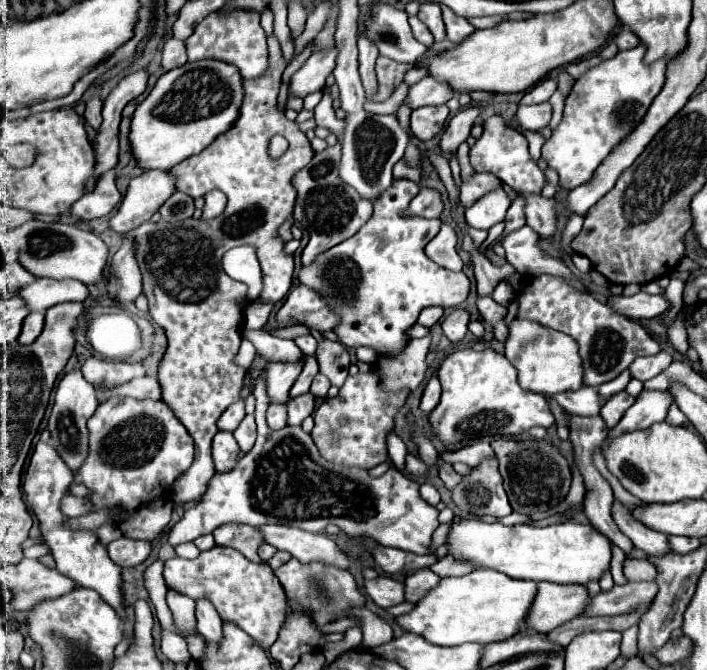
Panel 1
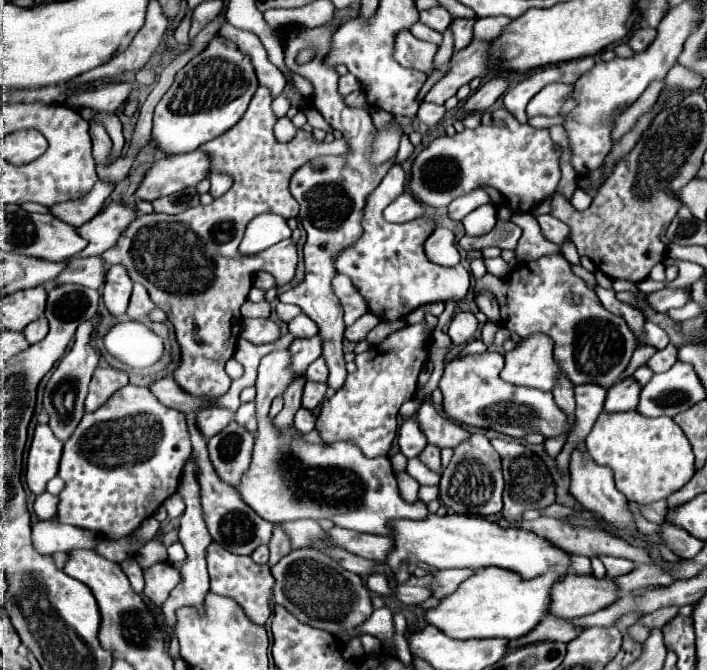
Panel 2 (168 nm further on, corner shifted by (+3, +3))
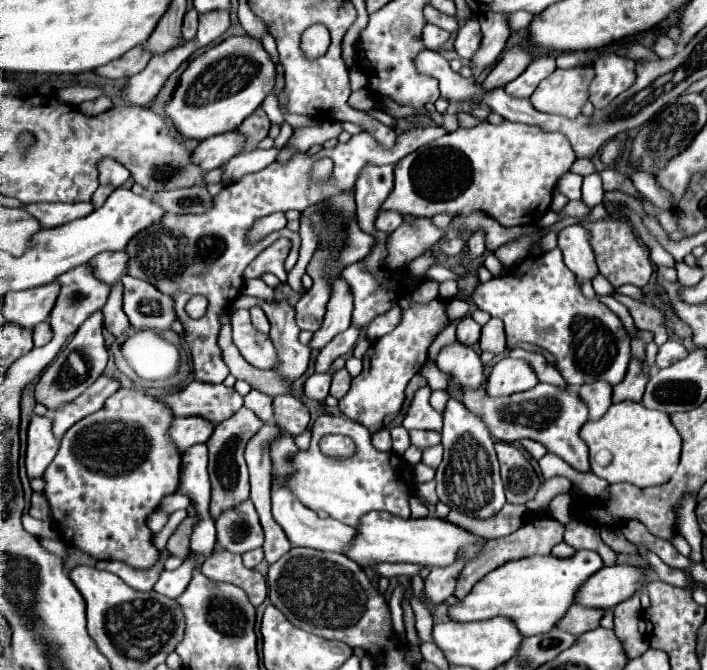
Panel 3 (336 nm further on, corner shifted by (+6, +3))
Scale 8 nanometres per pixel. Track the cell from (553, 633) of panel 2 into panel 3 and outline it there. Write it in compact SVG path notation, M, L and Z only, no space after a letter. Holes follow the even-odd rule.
M574 604L566 616L560 620L558 628L564 628L566 632L578 636L578 634L584 634L596 626L600 626L600 620L604 616L606 610L596 610L596 608L588 608L588 606L582 606L582 604Z

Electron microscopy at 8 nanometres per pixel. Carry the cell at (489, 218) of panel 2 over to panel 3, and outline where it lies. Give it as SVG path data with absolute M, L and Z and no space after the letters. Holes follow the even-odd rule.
M480 232L472 234L470 240L468 240L468 250L466 250L468 260L480 258L484 252L486 252L486 248L484 248L484 234L480 234Z

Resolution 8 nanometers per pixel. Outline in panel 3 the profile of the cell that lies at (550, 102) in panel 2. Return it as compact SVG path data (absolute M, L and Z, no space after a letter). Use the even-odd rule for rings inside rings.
M576 66L568 70L556 68L546 80L540 82L530 102L536 110L576 118L588 102L588 86L594 78L592 66Z

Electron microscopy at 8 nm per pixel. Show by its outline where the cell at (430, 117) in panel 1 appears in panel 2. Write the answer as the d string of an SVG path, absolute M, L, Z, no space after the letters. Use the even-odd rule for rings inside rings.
M421 102L421 106L419 106L415 118L417 118L419 122L427 124L429 128L433 128L433 126L437 126L437 124L441 122L443 114L445 114L445 106L431 104L431 102Z

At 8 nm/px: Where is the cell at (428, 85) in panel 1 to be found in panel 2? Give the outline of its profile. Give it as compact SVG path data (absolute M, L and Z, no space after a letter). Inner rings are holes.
M475 40L467 48L453 52L453 58L449 62L449 70L441 76L441 80L437 80L431 86L425 100L435 102L435 104L443 104L447 98L455 96L455 92L463 84L469 84L473 78L483 74L483 70L487 66L487 44L489 42Z

